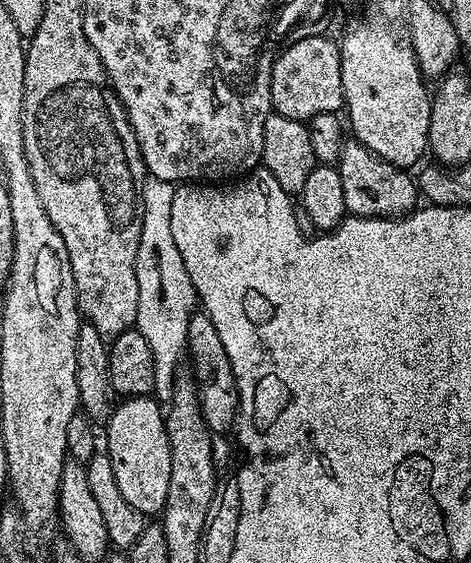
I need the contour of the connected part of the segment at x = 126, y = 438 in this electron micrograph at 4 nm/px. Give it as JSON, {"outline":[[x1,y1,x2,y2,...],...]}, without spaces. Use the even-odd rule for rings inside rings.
{"outline":[[130,396,113,407,112,417,106,422,108,445,106,451,114,462,114,479,134,510,152,518,163,513,166,494,170,494,172,447,164,425,165,413,152,396]]}

